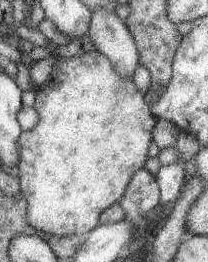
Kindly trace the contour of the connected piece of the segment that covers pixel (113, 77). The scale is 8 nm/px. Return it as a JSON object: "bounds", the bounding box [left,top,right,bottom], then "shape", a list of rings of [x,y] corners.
{"bounds":[18,50,158,237],"shape":[[[98,50],[88,51],[81,55],[71,57],[58,57],[55,71],[48,78],[48,82],[40,88],[36,93],[36,101],[34,108],[40,115],[39,125],[31,131],[23,131],[19,140],[19,151],[21,158],[19,160],[18,176],[20,180],[20,190],[25,194],[29,204],[27,214],[28,222],[38,230],[46,231],[47,233],[58,235],[61,237],[70,235],[86,236],[91,230],[94,230],[100,224],[101,214],[109,209],[114,203],[122,200],[126,189],[129,188],[132,177],[139,171],[141,167],[146,166],[148,150],[153,140],[153,130],[157,125],[158,118],[151,111],[151,106],[146,100],[146,93],[140,92],[134,84],[134,78],[130,76],[122,76],[115,69],[114,63]]]}

